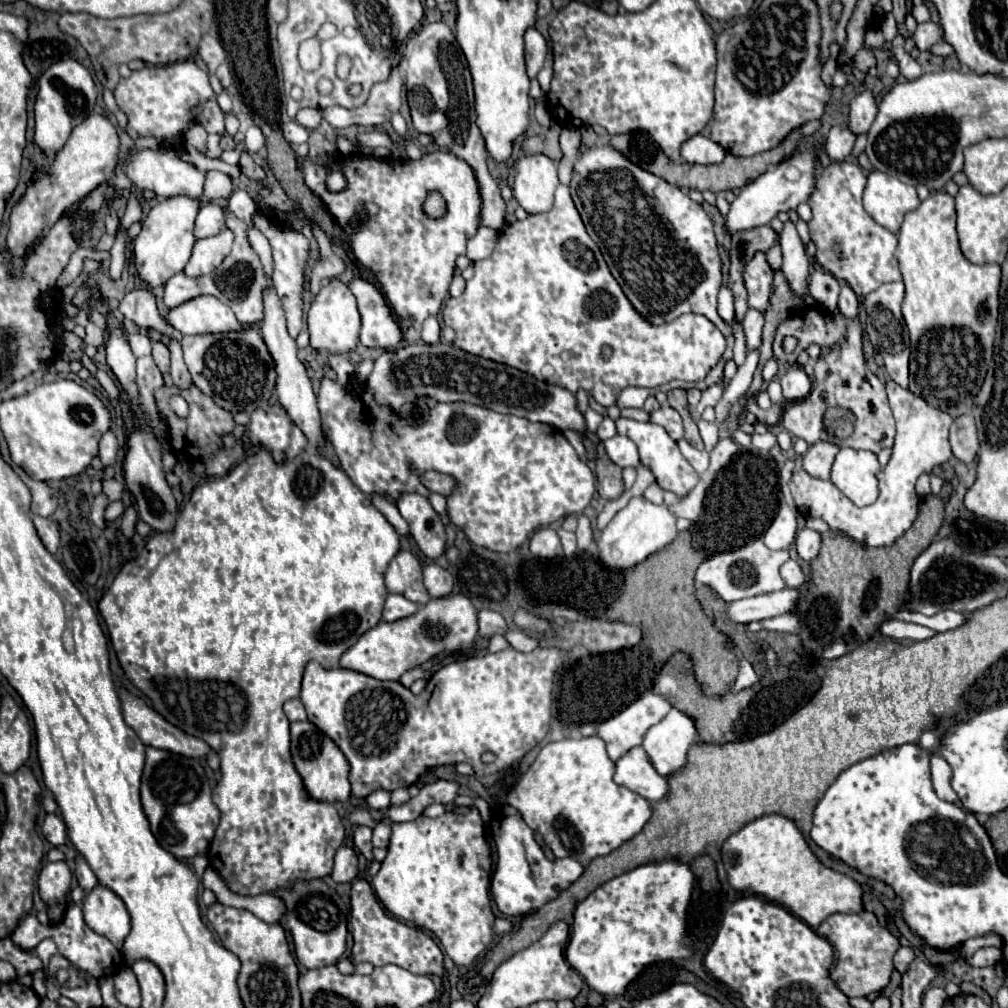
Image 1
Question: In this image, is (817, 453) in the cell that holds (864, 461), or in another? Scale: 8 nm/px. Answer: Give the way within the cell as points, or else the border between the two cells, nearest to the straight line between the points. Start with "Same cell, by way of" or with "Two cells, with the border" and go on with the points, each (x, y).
Two cells, with the border (831, 479), (831, 469), (836, 454), (841, 450), (841, 447)

